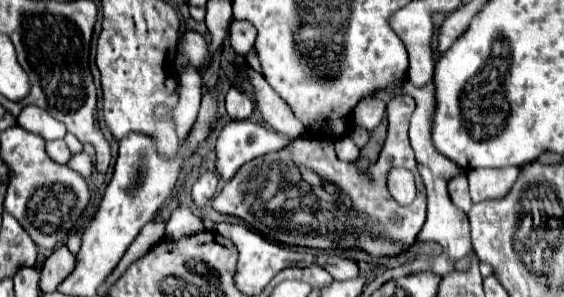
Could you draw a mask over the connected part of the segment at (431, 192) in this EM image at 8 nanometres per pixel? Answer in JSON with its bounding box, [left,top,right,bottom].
[397,79,473,255]

